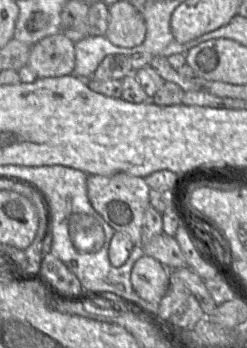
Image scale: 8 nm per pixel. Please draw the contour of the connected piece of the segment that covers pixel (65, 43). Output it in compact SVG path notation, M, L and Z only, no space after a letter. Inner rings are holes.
M61 32L32 45L27 65L38 78L74 74L75 42Z

